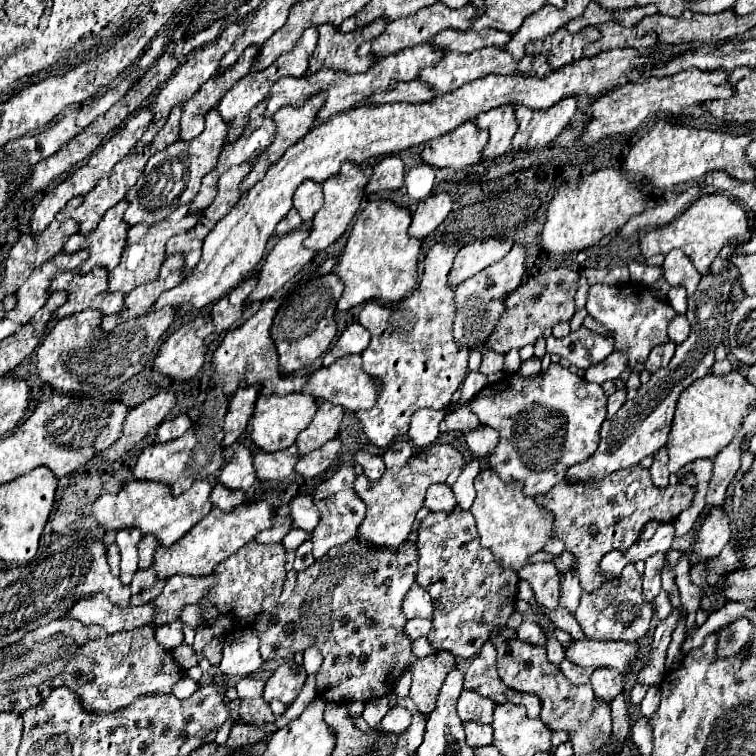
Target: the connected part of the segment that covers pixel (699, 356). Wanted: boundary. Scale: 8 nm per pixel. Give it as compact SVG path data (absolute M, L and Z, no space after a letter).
M716 257L712 265L712 275L702 277L698 291L692 297L688 297L686 317L692 325L688 339L676 347L676 353L668 363L668 367L656 371L650 377L650 381L636 391L634 399L626 401L612 419L604 421L600 431L600 445L596 453L588 461L584 461L584 465L574 465L572 469L568 469L566 483L600 481L618 469L638 465L644 457L654 455L664 445L664 437L668 437L668 427L672 425L672 415L680 393L690 383L710 373L710 367L714 363L714 351L722 343L726 303L728 303L732 283L736 279L738 279L736 265L732 265L728 259Z

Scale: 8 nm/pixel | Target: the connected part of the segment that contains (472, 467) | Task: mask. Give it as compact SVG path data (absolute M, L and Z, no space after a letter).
M470 461L466 463L462 475L458 477L458 481L452 485L452 491L456 495L458 507L462 511L468 511L472 507L472 501L476 497L476 489L474 489L474 477L480 473L480 461Z

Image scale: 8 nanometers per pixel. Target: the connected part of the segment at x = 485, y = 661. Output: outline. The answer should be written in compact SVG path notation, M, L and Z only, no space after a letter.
M488 641L476 659L470 663L466 675L464 675L464 687L480 693L482 697L492 699L494 703L520 703L526 707L528 717L540 715L540 699L536 695L528 693L516 693L514 689L508 689L496 671L496 647L492 641Z

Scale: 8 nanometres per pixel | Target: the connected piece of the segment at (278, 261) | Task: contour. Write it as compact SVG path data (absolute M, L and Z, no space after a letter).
M292 231L276 243L276 247L268 253L266 261L262 263L260 269L260 283L252 291L248 303L252 301L266 301L270 299L276 291L280 291L296 273L300 273L316 253L308 247L304 247L304 239L310 235L310 231Z

